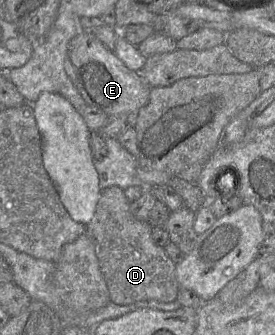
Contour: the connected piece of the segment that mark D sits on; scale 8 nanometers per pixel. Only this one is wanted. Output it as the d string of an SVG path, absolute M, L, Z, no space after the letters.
M110 186L103 189L94 216L85 225L86 234L94 242L110 300L117 305L130 305L144 300L175 301L180 289L176 264L168 257L164 247L153 241L150 222L140 221L132 215L130 203L122 188Z

